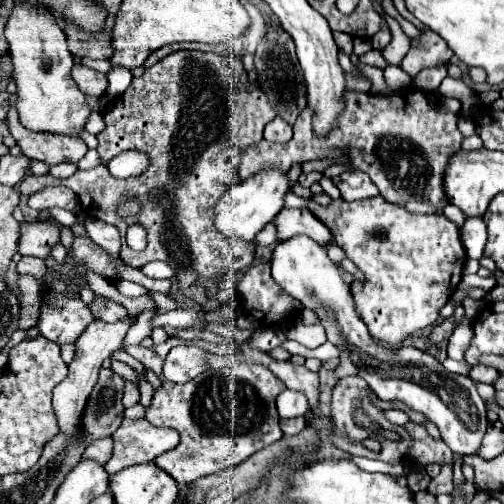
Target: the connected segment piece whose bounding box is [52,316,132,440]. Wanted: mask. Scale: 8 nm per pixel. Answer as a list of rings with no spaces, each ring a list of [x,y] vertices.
[[[128,316],[126,320],[114,322],[114,324],[106,324],[106,322],[94,320],[84,330],[84,334],[78,338],[78,342],[76,342],[76,356],[68,364],[68,376],[54,388],[54,400],[52,400],[60,432],[68,434],[68,438],[84,440],[84,432],[78,428],[80,426],[80,414],[84,414],[84,402],[88,402],[88,394],[92,392],[92,388],[94,388],[94,384],[98,380],[98,370],[100,370],[102,362],[116,348],[122,348],[122,340],[124,340],[130,324],[132,324],[132,316]]]

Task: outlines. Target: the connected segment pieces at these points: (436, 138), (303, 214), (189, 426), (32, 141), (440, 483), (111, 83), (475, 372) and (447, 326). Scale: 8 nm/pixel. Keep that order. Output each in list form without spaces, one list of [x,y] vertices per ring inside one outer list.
[[[404,88],[388,96],[346,92],[344,114],[324,138],[312,130],[312,108],[304,108],[294,124],[294,138],[288,144],[260,140],[248,146],[240,162],[240,182],[258,174],[264,164],[272,164],[286,174],[294,164],[348,154],[348,162],[326,168],[328,178],[336,178],[346,170],[362,170],[372,178],[388,202],[414,214],[442,214],[448,204],[448,198],[444,198],[444,170],[448,158],[462,150],[462,140],[458,114],[442,110],[434,96],[422,94],[416,88]]]
[[[284,208],[274,218],[274,224],[278,228],[278,240],[286,240],[296,234],[306,234],[320,246],[328,246],[330,242],[334,242],[332,232],[308,208]]]
[[[169,337],[165,342],[145,348],[143,346],[124,346],[124,350],[138,358],[148,370],[152,370],[160,380],[162,388],[154,392],[152,406],[146,410],[146,418],[154,426],[168,426],[180,432],[182,442],[158,456],[154,462],[166,470],[178,484],[190,484],[200,476],[222,472],[238,466],[258,450],[278,442],[284,434],[278,424],[276,396],[286,390],[266,366],[232,362],[224,370],[214,370],[190,380],[188,384],[174,384],[162,376],[162,362],[169,351],[178,345],[193,344],[200,348],[214,348],[206,340],[188,340]]]
[[[10,108],[8,112],[8,126],[10,134],[16,138],[16,144],[22,148],[22,152],[28,158],[42,160],[48,166],[56,166],[60,162],[72,162],[78,164],[78,160],[88,152],[88,146],[82,138],[66,138],[58,134],[36,134],[26,130],[18,122],[16,108]]]
[[[442,464],[442,470],[436,478],[432,478],[428,492],[438,496],[438,494],[452,494],[454,486],[452,486],[452,464]]]
[[[112,68],[106,74],[106,78],[108,78],[108,92],[106,92],[106,96],[116,98],[116,96],[120,96],[128,88],[128,84],[132,80],[132,72],[128,72],[124,68]]]
[[[474,366],[468,374],[472,380],[476,382],[481,382],[484,384],[494,384],[498,378],[500,378],[500,372],[490,368],[490,366]]]
[[[450,316],[450,318],[444,320],[442,324],[438,324],[438,326],[432,330],[430,340],[432,340],[434,344],[438,344],[438,342],[442,342],[444,338],[450,338],[452,332],[454,332],[454,316]]]

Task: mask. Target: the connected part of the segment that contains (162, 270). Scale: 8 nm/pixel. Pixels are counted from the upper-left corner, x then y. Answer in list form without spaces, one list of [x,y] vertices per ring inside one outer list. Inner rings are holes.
[[[150,262],[140,268],[150,278],[174,278],[174,270],[164,262]]]

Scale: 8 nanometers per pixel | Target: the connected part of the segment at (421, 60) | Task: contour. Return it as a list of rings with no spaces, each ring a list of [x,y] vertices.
[[[422,30],[418,44],[408,50],[408,54],[400,62],[400,68],[414,78],[420,70],[440,66],[448,62],[452,56],[454,52],[438,34],[430,30]]]

